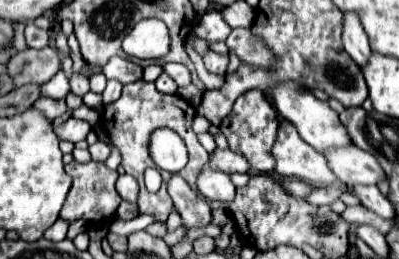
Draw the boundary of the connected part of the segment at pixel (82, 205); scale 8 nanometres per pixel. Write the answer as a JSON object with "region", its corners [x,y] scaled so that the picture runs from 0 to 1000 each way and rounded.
{"region":[[[178,625],[178,633],[163,641],[163,656],[183,687],[183,710],[178,710],[168,772],[158,788],[153,842],[168,849],[168,857],[188,857],[188,849],[208,842],[208,849],[218,849],[228,865],[243,865],[253,849],[273,849],[278,826],[288,826],[293,795],[303,788],[303,757],[288,734],[293,656],[273,656],[253,625],[218,625],[218,633]]]}

